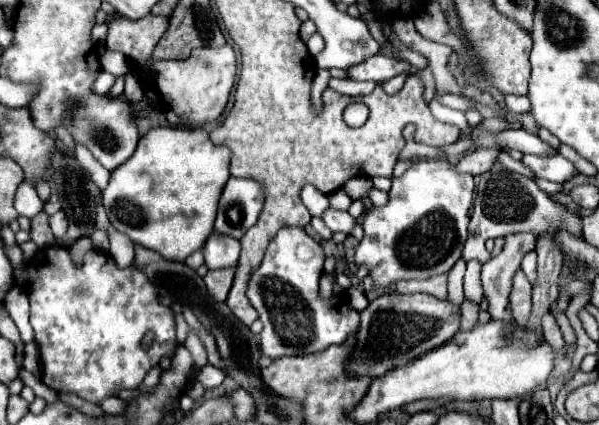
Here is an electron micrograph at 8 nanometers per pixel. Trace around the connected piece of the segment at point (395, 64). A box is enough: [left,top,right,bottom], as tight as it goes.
[347,54,419,82]

